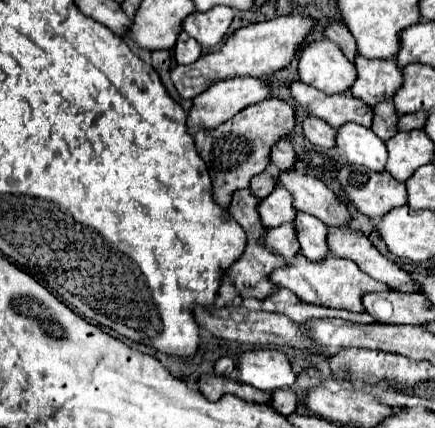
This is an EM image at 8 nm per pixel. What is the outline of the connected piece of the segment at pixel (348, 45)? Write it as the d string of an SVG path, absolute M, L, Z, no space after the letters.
M331 23L331 25L325 29L325 35L327 35L327 39L331 39L333 43L337 43L337 45L341 47L341 51L347 55L349 61L355 61L355 57L357 57L355 39L353 39L353 35L347 31L345 25L341 25L341 23Z

